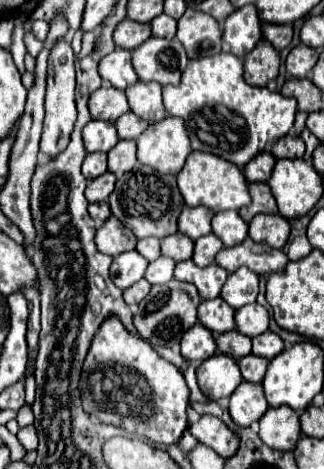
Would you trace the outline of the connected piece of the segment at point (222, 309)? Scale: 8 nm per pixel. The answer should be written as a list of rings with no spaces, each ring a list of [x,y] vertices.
[[[221,297],[211,301],[201,301],[199,305],[199,321],[213,333],[225,333],[229,329],[235,329],[233,313],[235,311]]]

